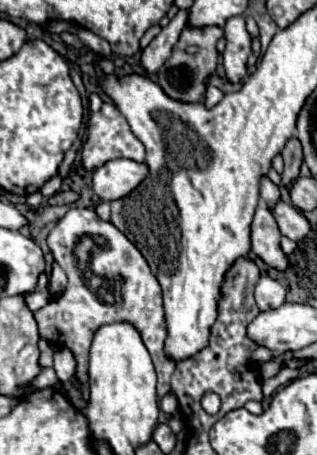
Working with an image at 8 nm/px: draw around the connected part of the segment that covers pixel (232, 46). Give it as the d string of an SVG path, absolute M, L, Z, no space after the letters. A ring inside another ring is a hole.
M243 16L229 18L223 30L227 38L227 48L223 52L225 74L231 84L237 84L247 74L247 58L251 54L251 36L245 28Z

